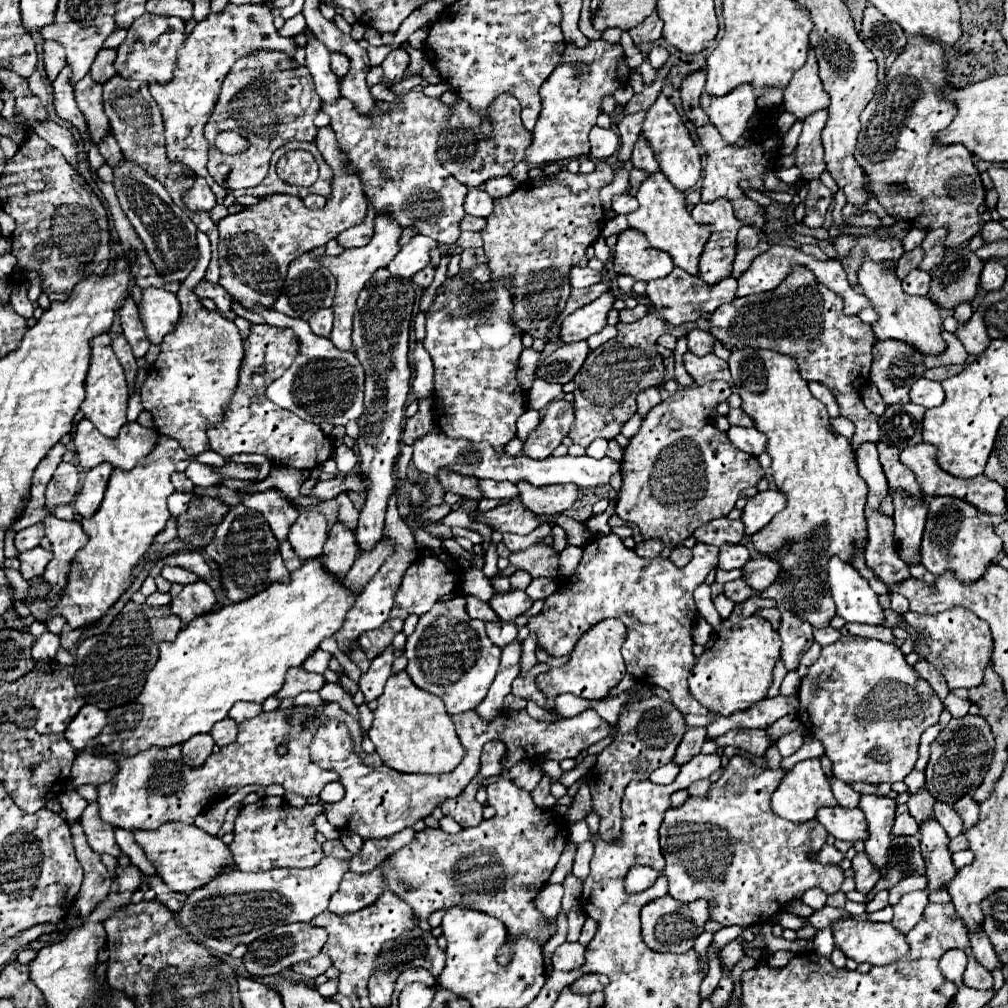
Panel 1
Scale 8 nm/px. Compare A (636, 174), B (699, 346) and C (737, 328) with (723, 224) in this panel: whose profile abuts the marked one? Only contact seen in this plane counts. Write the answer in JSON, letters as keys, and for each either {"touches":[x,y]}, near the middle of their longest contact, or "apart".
{"A":"apart","B":"apart","C":"apart"}

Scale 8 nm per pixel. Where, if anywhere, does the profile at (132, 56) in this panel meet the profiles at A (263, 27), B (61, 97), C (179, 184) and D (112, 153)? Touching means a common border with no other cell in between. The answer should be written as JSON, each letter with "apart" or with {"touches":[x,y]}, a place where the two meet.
{"A":{"touches":[173,70]},"B":"apart","C":{"touches":[130,78]},"D":"apart"}

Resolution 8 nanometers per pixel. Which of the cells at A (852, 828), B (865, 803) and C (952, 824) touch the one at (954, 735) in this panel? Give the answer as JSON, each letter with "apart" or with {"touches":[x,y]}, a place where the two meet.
{"A":"apart","B":"apart","C":{"touches":[945,802]}}

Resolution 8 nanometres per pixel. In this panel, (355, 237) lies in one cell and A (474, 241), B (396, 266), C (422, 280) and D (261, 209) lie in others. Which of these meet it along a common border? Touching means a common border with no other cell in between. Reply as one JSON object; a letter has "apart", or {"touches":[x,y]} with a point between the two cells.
{"A":"apart","B":"apart","C":"apart","D":{"touches":[358,223]}}

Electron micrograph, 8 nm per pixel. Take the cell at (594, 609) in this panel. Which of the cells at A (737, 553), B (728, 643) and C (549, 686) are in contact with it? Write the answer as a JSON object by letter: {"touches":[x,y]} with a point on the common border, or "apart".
{"A":{"touches":[717,556]},"B":{"touches":[691,692]},"C":{"touches":[621,645]}}

